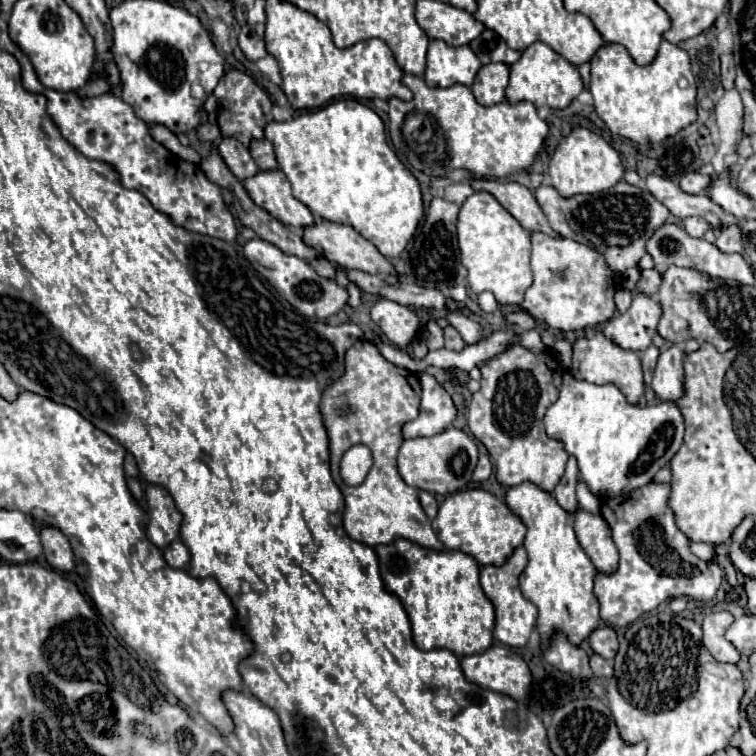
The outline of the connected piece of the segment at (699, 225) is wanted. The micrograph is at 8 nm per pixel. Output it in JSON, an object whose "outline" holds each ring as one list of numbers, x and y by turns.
{"outline":[[686,217,684,221,682,221,682,227,686,229,686,233,690,235,690,237,702,237,710,227,708,227,708,223,704,223,704,219,696,219,696,217]]}

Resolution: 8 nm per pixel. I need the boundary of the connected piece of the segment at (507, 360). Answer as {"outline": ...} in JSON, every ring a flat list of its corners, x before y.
{"outline":[[514,345,496,359,480,367,480,391,472,395,468,423,472,435,484,443,490,457,496,461,496,481,506,489,524,481,552,493,558,485,568,455,560,451,560,443,552,443,544,435,544,411,556,401,562,375,560,365,550,349,536,355]]}

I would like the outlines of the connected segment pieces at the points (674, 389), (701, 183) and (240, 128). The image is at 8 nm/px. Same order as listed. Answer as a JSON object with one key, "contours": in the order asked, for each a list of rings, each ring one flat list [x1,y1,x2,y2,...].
{"contours":[[[670,347,662,351,650,387,654,389,660,401,678,401,684,395,682,351,678,347]],[[688,173,688,175,684,175,682,179,680,179,680,187,682,187,682,191,686,191,686,193,692,193,692,195,700,195,700,193,704,193,706,189,708,189,708,185,710,185,710,175,702,175,702,173]],[[238,69,224,73,214,89,214,95,218,97,218,127,222,137,234,137,244,147,250,147,254,139,264,139,264,127,272,121,272,99,250,75]]]}

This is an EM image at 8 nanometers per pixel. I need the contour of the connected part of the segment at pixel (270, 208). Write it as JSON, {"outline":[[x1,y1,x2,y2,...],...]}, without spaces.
{"outline":[[280,169,262,171,256,177,246,179,244,187,248,195,254,199,254,203,266,209,280,223,298,229,316,223,316,217,310,213,310,209,302,205,298,199,294,199,292,187]]}

